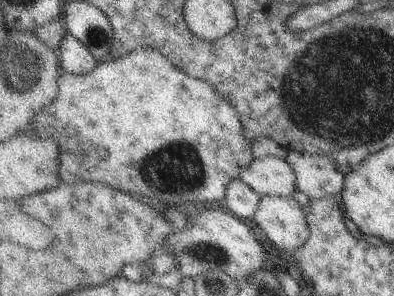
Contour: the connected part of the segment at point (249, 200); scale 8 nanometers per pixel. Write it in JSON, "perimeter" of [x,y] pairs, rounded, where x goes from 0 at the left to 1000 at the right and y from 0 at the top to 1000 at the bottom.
{"perimeter":[[[602,601],[581,632],[576,669],[566,689],[576,699],[576,709],[604,733],[642,740],[657,716],[665,676],[662,655],[647,635],[632,628],[617,601]]]}

